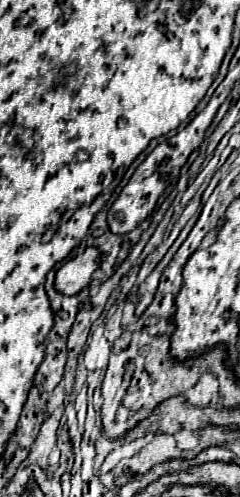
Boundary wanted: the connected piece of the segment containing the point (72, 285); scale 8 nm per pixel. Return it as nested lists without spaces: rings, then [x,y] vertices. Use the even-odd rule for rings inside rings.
[[[95,246],[85,248],[83,254],[77,254],[75,258],[67,260],[55,276],[55,290],[67,296],[73,296],[77,292],[81,292],[89,280],[91,274],[99,268],[101,258],[99,258],[99,250]]]

